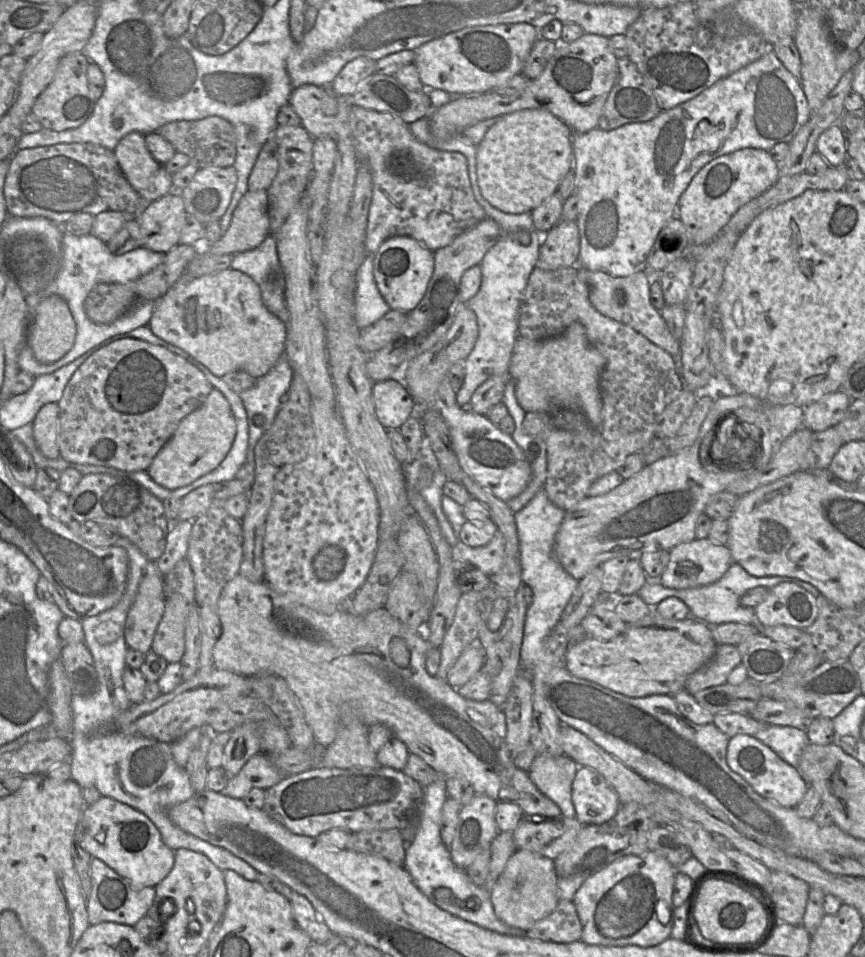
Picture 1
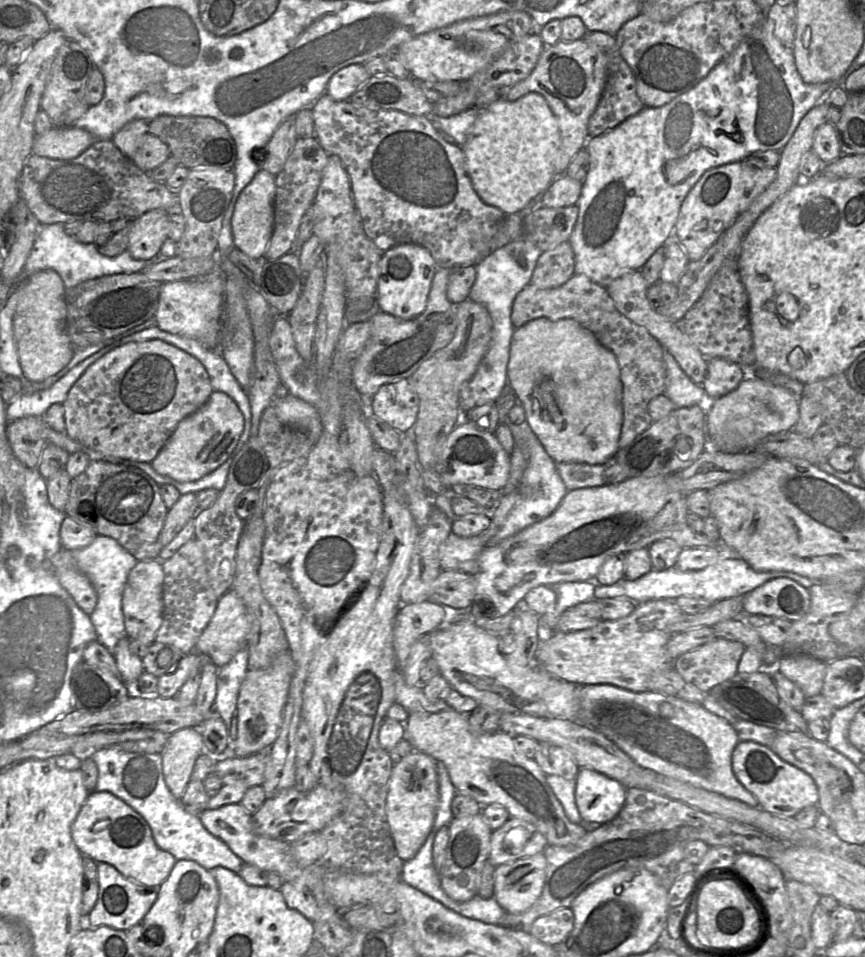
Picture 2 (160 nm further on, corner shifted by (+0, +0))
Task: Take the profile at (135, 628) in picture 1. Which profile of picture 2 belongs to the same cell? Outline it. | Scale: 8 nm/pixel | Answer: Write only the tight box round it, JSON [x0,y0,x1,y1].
[122,559,163,646]

